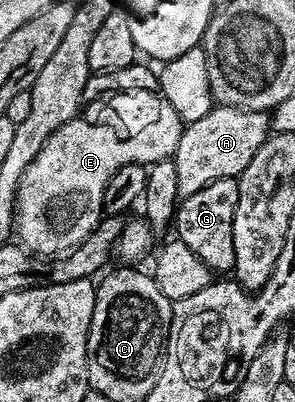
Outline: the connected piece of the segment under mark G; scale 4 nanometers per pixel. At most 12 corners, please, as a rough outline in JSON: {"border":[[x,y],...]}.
{"border":[[238,178],[181,198],[177,240],[218,275],[234,267]]}

